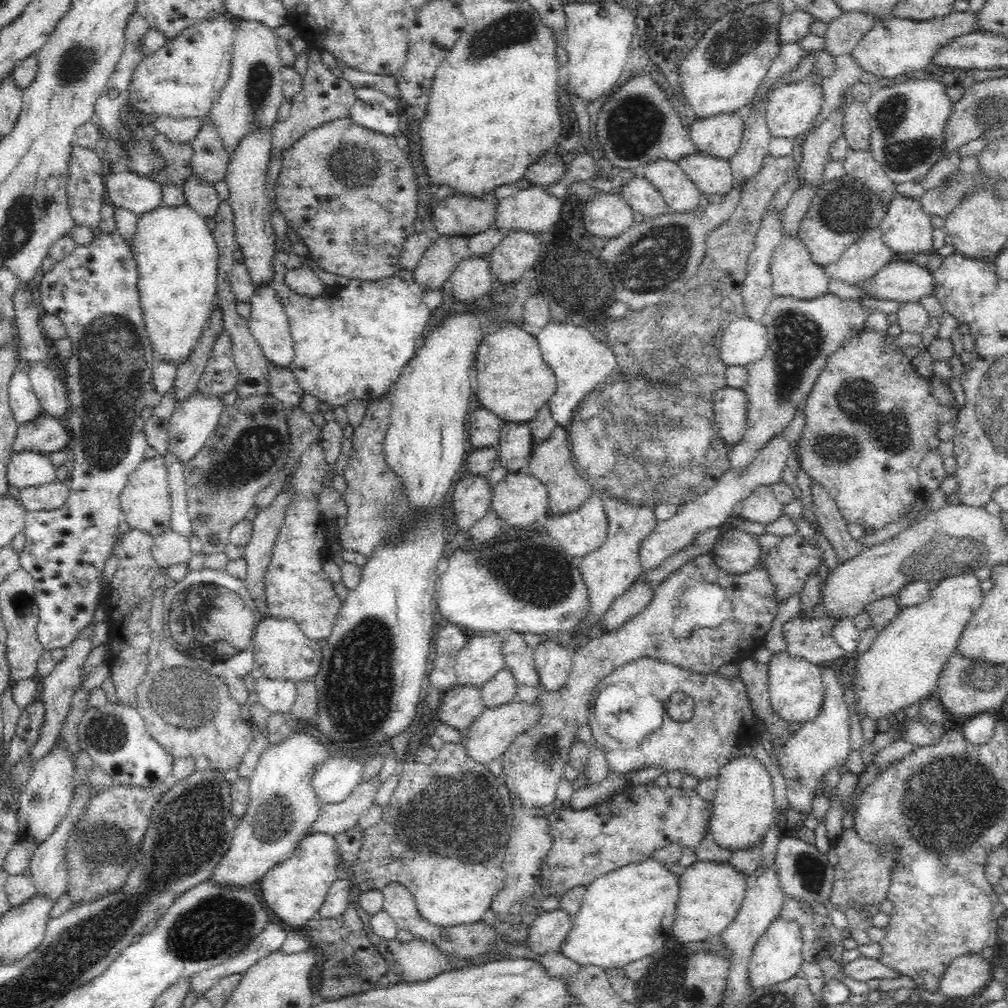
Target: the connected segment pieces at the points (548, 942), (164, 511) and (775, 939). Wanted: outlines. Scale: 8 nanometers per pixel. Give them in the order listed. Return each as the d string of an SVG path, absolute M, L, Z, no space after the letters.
M562 907L536 916L528 929L527 943L537 953L559 951L559 944L570 932L573 916Z
M160 453L154 458L145 458L130 474L126 486L120 494L120 504L123 520L128 522L132 529L142 529L155 537L170 528L170 514L172 514L170 487L167 466Z
M776 915L764 934L758 939L750 958L748 979L752 989L757 989L794 976L802 963L802 926L796 919L788 919L784 915Z

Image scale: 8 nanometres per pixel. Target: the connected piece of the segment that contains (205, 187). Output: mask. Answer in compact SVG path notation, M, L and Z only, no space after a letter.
M192 173L182 181L181 188L187 200L186 203L194 207L200 215L206 218L215 216L220 204L220 197L218 197L215 183Z

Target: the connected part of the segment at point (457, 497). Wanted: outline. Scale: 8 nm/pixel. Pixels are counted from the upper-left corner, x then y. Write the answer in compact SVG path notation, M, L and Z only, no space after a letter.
M465 470L453 494L455 528L468 532L471 526L490 509L492 488L485 476L474 476Z

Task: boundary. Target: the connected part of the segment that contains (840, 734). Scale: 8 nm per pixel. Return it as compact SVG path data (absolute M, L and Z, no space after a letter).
M823 665L822 680L824 685L824 700L814 720L803 722L802 727L797 730L792 739L789 739L782 751L772 751L781 764L780 773L786 779L787 798L790 808L795 811L809 814L812 810L812 798L814 788L823 779L828 770L836 768L838 764L845 761L850 746L850 722L849 708L844 699L844 686L840 678L832 669Z

